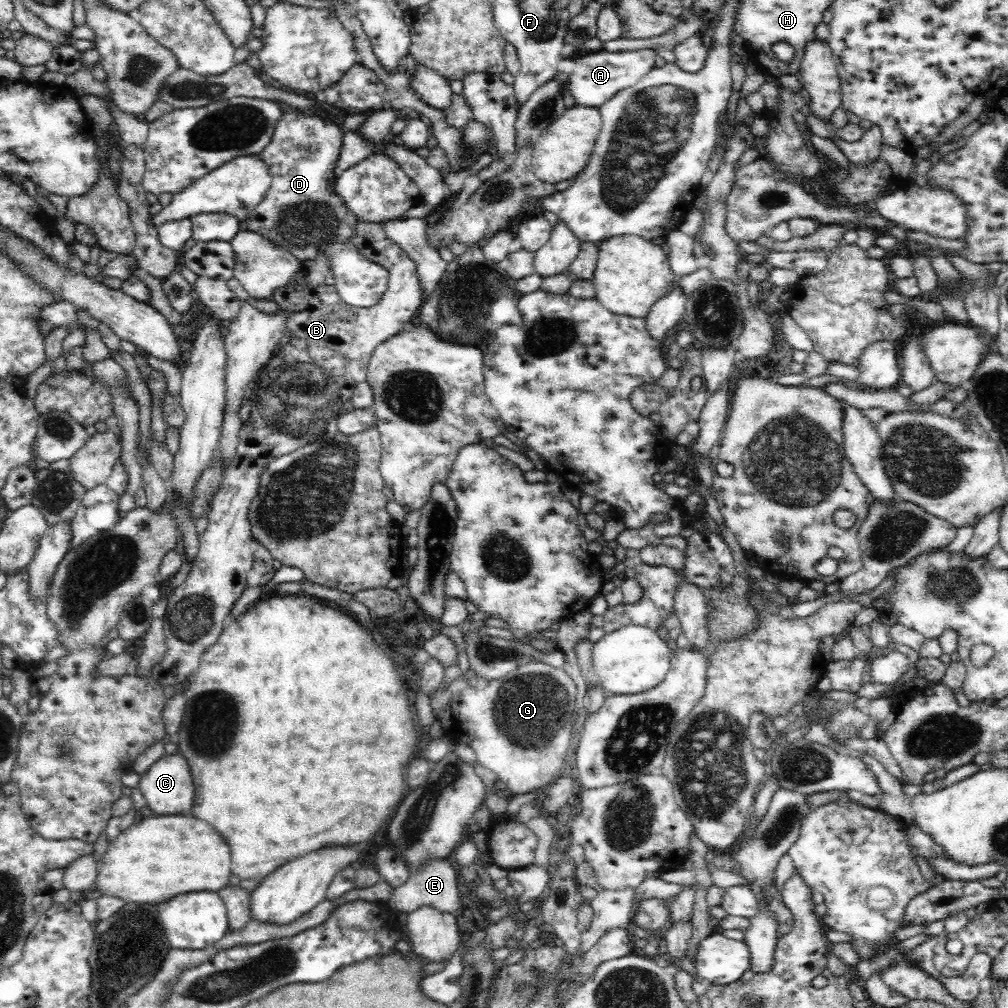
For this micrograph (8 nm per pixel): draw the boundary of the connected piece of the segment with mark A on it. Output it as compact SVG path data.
M654 48L610 52L588 52L575 60L575 68L568 77L568 93L574 96L574 105L596 107L604 104L613 94L635 85L654 67L657 52Z

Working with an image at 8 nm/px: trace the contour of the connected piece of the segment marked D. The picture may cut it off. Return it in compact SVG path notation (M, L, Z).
M304 111L283 113L275 126L272 140L260 153L268 165L271 185L264 201L252 210L246 220L247 230L285 246L301 262L316 260L318 253L325 252L338 296L350 306L370 308L386 292L389 273L352 247L350 238L358 219L331 190L336 178L334 164L342 148L344 133L340 122L335 119L306 115Z

